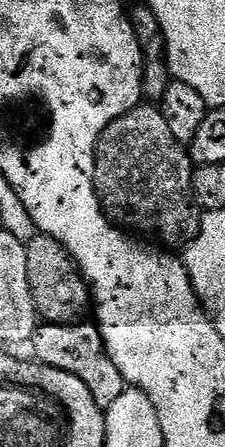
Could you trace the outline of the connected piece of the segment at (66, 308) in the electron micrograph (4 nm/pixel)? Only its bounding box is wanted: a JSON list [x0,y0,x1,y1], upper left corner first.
[26,235,89,325]

